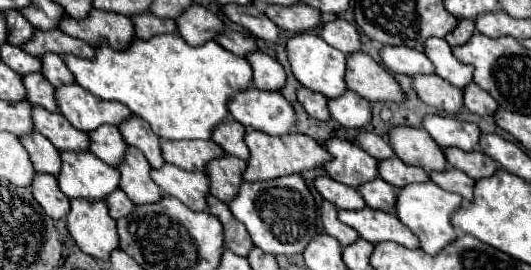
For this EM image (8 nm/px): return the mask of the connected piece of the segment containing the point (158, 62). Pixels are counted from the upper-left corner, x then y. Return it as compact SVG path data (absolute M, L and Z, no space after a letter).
M177 34L153 36L153 40L133 38L125 50L111 48L105 40L95 48L93 58L61 56L75 82L101 100L125 104L141 116L163 140L209 140L217 124L229 120L227 100L251 84L253 70L243 56L221 48L215 40L189 46Z

